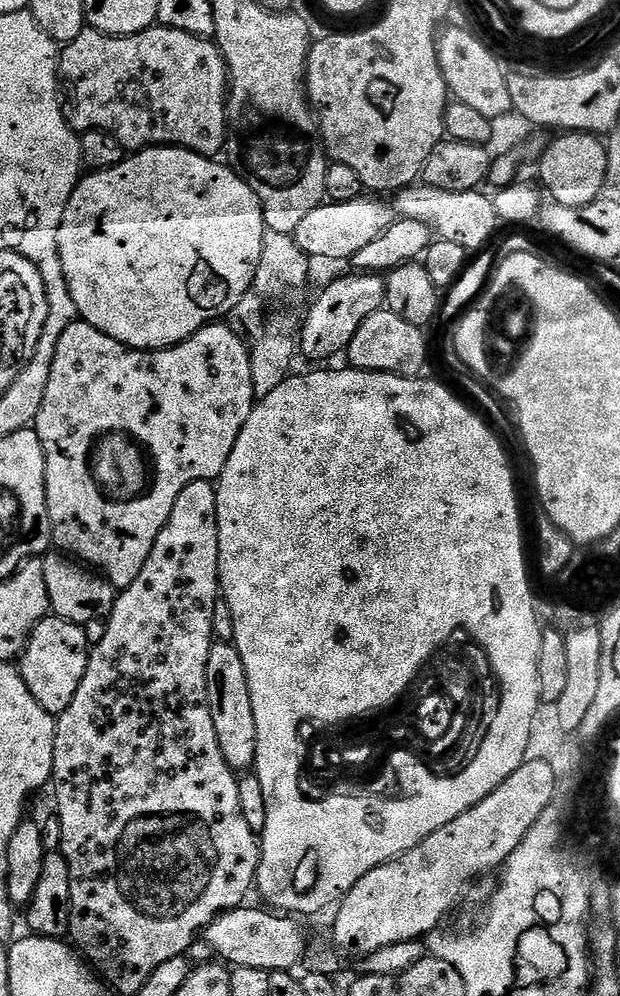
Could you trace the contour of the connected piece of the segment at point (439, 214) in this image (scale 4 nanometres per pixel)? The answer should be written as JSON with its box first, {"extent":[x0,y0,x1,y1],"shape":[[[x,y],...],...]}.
{"extent":[394,186,502,254],"shape":[[[427,186],[401,188],[394,196],[394,212],[397,217],[405,220],[426,222],[426,226],[430,226],[439,239],[446,242],[454,242],[457,246],[465,248],[469,254],[476,254],[479,248],[484,248],[491,242],[492,235],[496,232],[496,227],[501,227],[502,224],[494,210],[492,196],[488,194],[483,196],[482,193],[483,191],[480,190],[474,192],[447,192],[446,190],[438,190]]]}

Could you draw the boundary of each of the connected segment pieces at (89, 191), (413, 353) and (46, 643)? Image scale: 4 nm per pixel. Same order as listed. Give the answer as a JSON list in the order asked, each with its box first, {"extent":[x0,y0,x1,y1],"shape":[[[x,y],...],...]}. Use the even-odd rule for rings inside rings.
[{"extent":[58,148,266,352],"shape":[[[145,148],[142,152],[133,152],[125,155],[124,160],[118,162],[113,168],[101,168],[81,175],[75,190],[70,194],[70,202],[66,206],[66,214],[62,214],[62,226],[58,230],[58,254],[62,258],[62,274],[66,274],[66,286],[70,290],[70,298],[74,298],[74,306],[79,319],[84,320],[98,330],[102,330],[102,334],[114,338],[114,342],[124,344],[127,348],[134,348],[142,352],[159,352],[165,348],[172,348],[176,344],[181,344],[183,340],[189,340],[198,330],[202,330],[208,324],[223,321],[225,317],[232,313],[234,306],[238,306],[238,302],[242,302],[242,298],[253,291],[256,283],[256,271],[258,270],[258,258],[262,258],[262,242],[264,241],[264,233],[266,231],[264,211],[254,194],[254,190],[250,190],[250,186],[246,186],[246,182],[240,174],[233,172],[227,163],[220,161],[219,164],[218,161],[219,159],[216,158],[199,156],[197,152],[191,152],[185,148]]]},{"extent":[347,310,428,377],"shape":[[[381,310],[362,322],[358,334],[348,343],[347,363],[361,372],[389,372],[395,376],[419,377],[428,360],[428,344],[424,341],[425,329],[410,326],[398,314]]]},{"extent":[18,614,90,718],"shape":[[[49,614],[42,622],[38,622],[38,626],[26,642],[24,652],[18,657],[18,667],[22,682],[26,682],[26,690],[34,694],[42,710],[58,718],[70,706],[70,702],[74,702],[74,694],[78,694],[78,686],[82,686],[82,678],[86,674],[89,651],[90,641],[82,626],[74,626],[74,622],[66,622],[61,616],[55,614]]]}]

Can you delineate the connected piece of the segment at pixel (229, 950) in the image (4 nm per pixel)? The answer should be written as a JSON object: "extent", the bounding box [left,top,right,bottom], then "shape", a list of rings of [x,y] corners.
{"extent":[202,907,308,973],"shape":[[[248,907],[231,908],[229,912],[217,916],[203,929],[202,940],[221,956],[217,956],[221,961],[237,968],[250,966],[254,970],[271,973],[295,969],[295,964],[303,958],[304,951],[308,948],[308,940],[304,937],[303,930],[295,924],[297,921],[263,907]]]}

